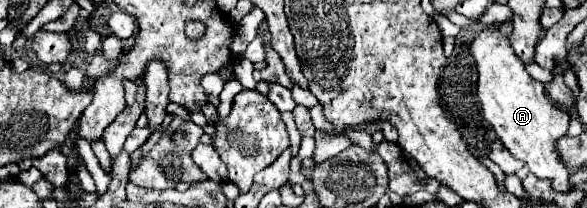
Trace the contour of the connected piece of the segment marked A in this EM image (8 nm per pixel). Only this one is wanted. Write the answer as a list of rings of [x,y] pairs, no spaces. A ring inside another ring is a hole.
[[[505,22],[499,30],[487,28],[475,36],[469,48],[479,70],[477,96],[483,106],[483,116],[493,126],[499,140],[509,150],[509,154],[513,154],[513,158],[525,162],[537,178],[551,180],[551,188],[555,192],[567,192],[571,190],[571,170],[561,162],[555,142],[565,136],[571,114],[549,100],[543,84],[527,74],[523,62],[515,56],[507,40],[509,32],[509,22]]]

